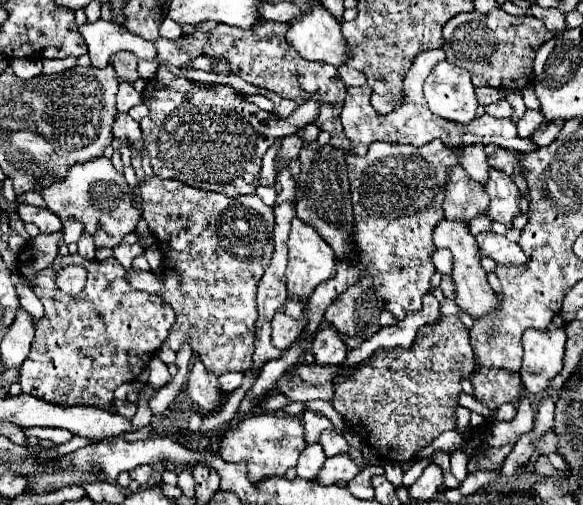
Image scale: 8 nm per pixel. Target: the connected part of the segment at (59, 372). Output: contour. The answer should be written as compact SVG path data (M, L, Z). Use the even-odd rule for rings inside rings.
M78 254L58 256L50 268L44 268L36 274L32 290L44 304L44 316L34 320L36 336L32 340L32 350L20 368L20 380L24 394L32 394L56 406L94 406L94 408L112 408L112 392L116 386L134 382L138 374L146 368L148 360L156 354L156 350L166 340L172 324L174 324L174 310L164 298L134 290L124 278L124 268L116 264L116 260L108 258L106 262L86 260ZM82 264L88 270L88 282L78 296L68 296L54 284L54 272L62 266Z

